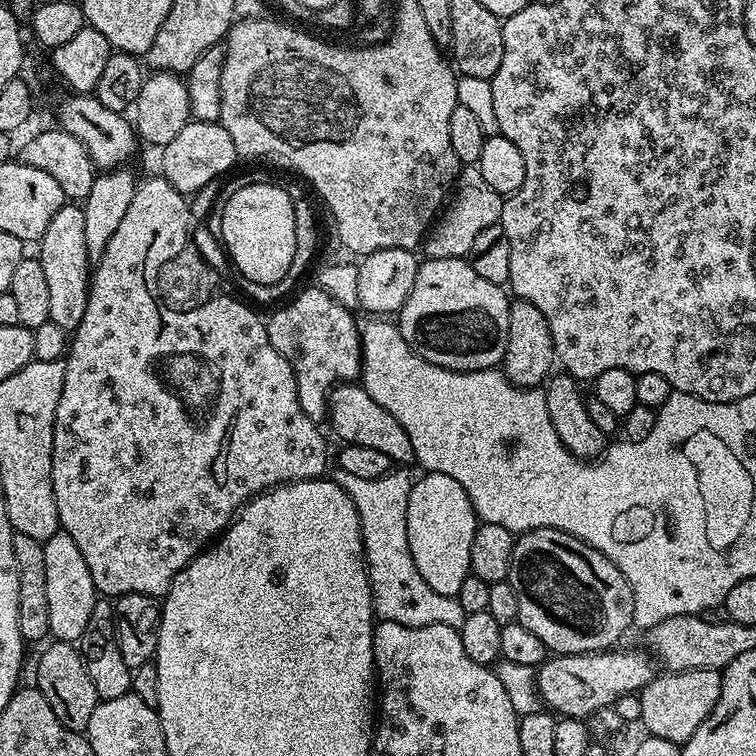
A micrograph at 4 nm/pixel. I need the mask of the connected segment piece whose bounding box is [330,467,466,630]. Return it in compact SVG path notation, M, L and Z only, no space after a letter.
M337 467L330 479L356 503L358 518L364 535L364 560L368 563L368 577L372 587L372 606L380 620L398 622L402 626L450 626L459 630L466 613L454 596L434 594L430 586L426 586L422 574L418 574L418 566L414 566L414 558L410 555L410 542L406 542L406 502L410 498L410 490L414 483L404 470L393 470L382 478L357 478L355 474L346 474L346 470Z

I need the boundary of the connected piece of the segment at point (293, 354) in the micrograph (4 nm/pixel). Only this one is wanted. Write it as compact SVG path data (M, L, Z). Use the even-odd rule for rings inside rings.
M319 286L308 288L305 292L297 291L276 309L277 312L266 320L270 342L274 350L290 362L292 373L296 376L302 410L309 414L323 413L328 403L328 393L337 384L355 381L361 375L361 325L356 325L349 308L338 303Z

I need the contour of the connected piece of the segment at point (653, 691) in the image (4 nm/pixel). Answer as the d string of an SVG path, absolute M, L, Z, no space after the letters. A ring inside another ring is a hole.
M686 670L685 672L665 671L664 676L655 675L651 683L638 694L642 702L640 724L650 736L666 738L666 742L683 745L706 722L710 710L722 694L721 670Z

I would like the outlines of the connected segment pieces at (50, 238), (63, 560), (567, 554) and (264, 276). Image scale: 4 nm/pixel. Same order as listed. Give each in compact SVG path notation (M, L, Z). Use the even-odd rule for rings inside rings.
M66 202L62 205L58 214L50 218L50 226L46 226L40 236L38 247L38 259L42 262L43 272L46 273L46 291L50 293L50 320L71 334L82 322L82 314L86 314L88 305L90 265L86 254L83 207L76 202Z
M63 530L43 541L46 554L46 599L50 605L50 636L56 642L79 642L86 622L90 622L90 610L94 610L98 593L94 578L90 578L90 566L78 551L70 534Z
M539 528L517 535L507 581L514 586L514 594L518 594L518 614L516 615L518 623L526 626L526 630L532 631L537 638L542 638L542 642L548 647L549 653L557 656L582 656L585 652L602 652L611 649L613 646L619 645L616 643L623 638L624 631L633 627L634 602L626 578L618 570L618 566L614 566L614 562L610 562L610 558L606 558L601 552L594 550L594 546L590 546L585 540L574 538L574 534L566 534L557 528Z
M246 182L226 201L220 220L219 239L224 240L224 248L243 279L270 284L286 276L296 249L294 202L286 187Z

